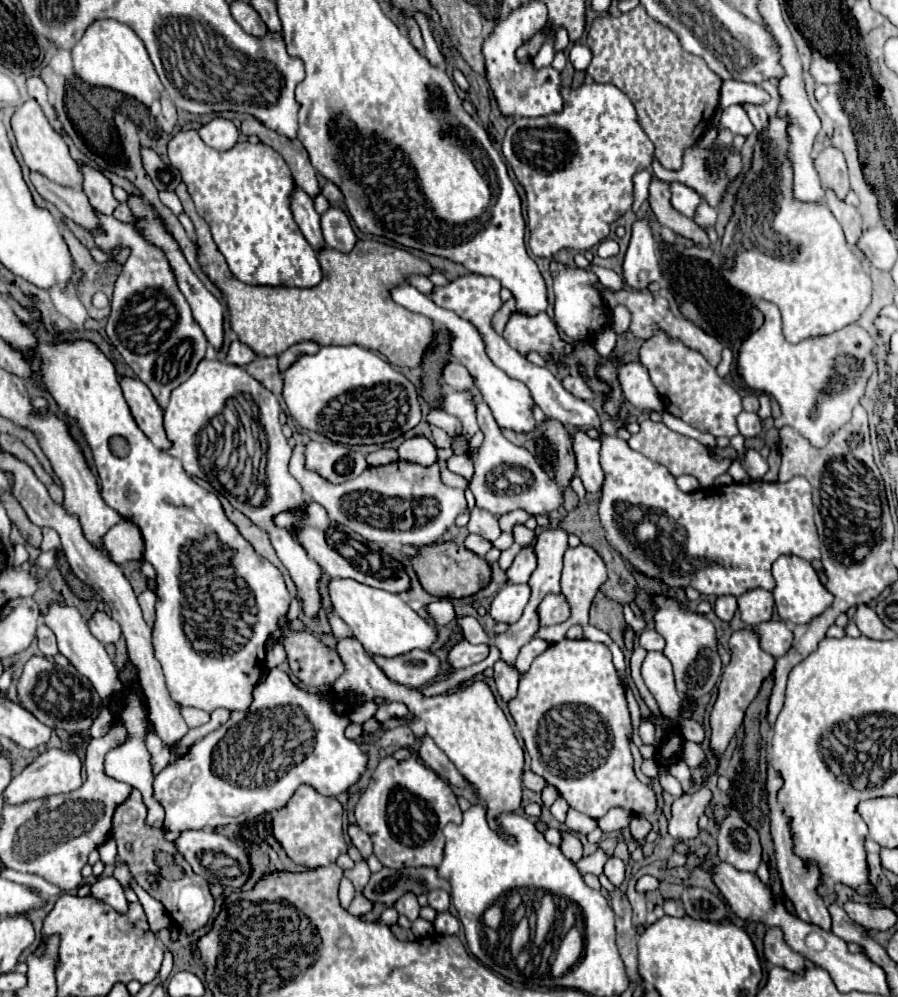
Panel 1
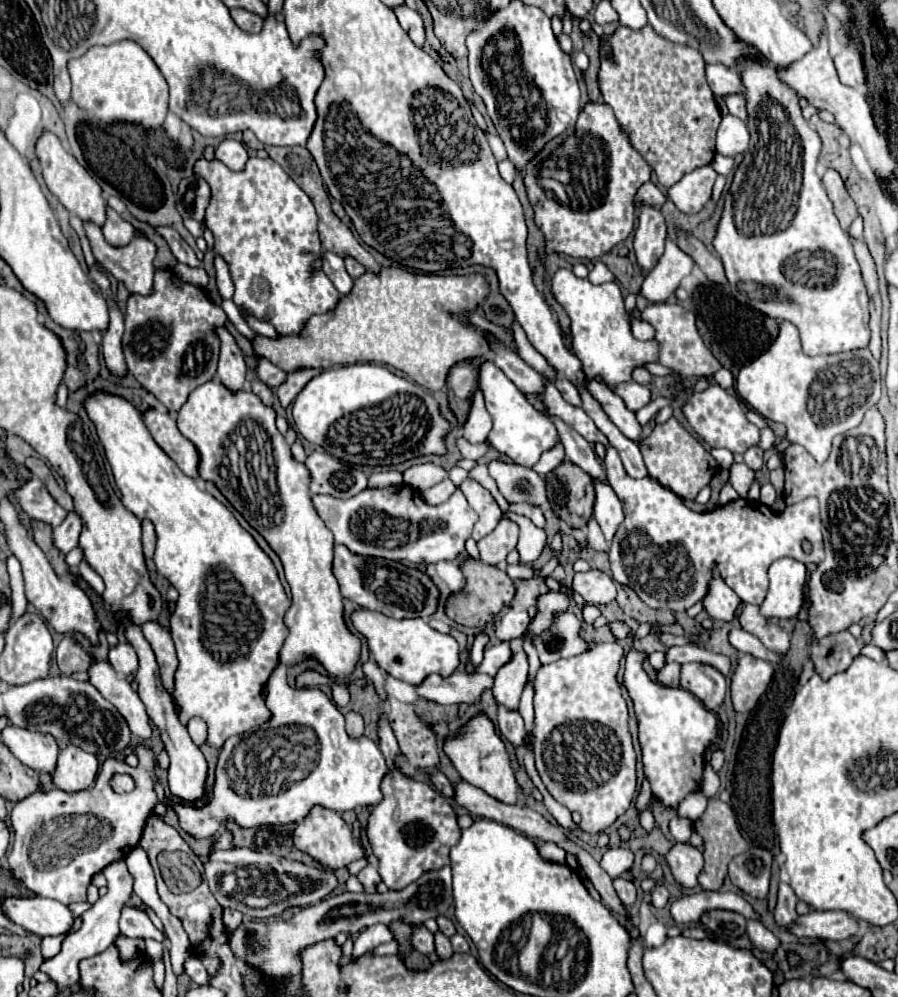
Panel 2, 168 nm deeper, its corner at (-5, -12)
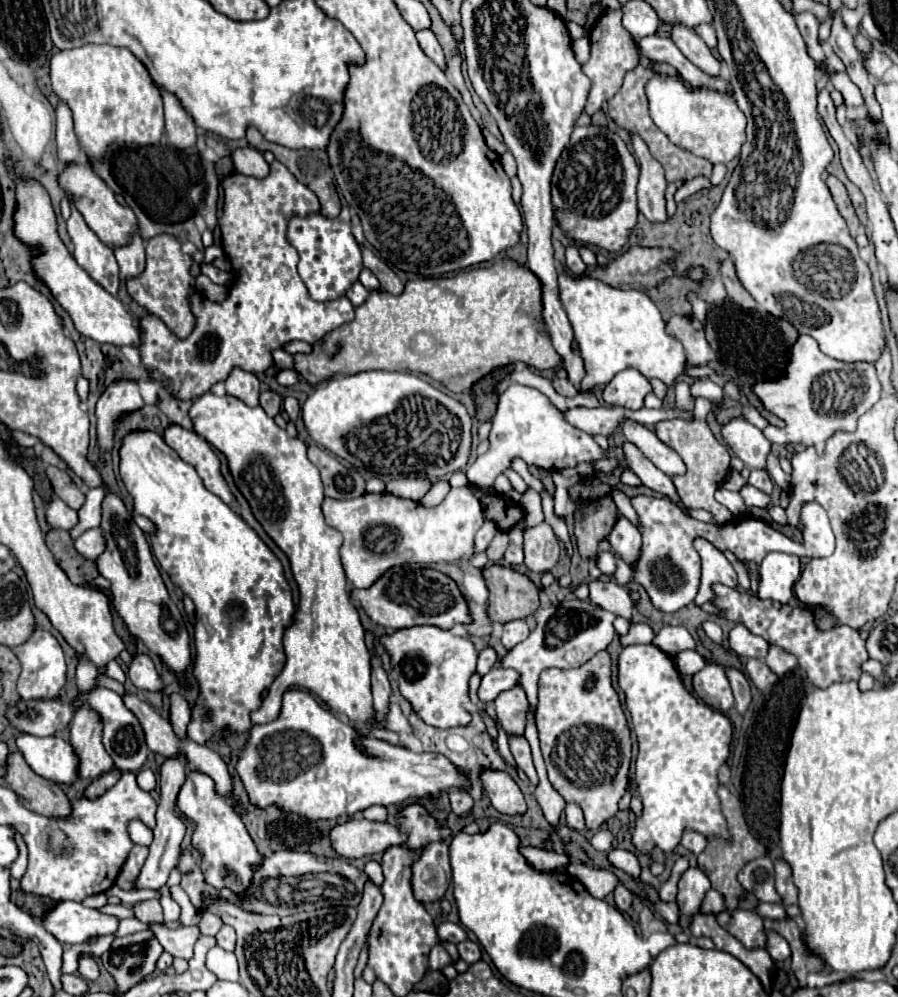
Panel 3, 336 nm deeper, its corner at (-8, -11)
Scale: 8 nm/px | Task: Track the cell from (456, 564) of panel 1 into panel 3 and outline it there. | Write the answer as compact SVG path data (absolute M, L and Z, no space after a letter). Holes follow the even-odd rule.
M490 565L482 573L490 589L488 615L492 621L508 623L526 619L538 611L540 587L526 575L502 565Z

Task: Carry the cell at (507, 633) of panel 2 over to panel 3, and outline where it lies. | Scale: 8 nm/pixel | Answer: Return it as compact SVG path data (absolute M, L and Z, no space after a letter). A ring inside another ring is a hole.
M510 621L504 625L504 633L502 633L502 645L506 649L516 647L516 643L522 643L526 637L530 635L528 623L526 621Z

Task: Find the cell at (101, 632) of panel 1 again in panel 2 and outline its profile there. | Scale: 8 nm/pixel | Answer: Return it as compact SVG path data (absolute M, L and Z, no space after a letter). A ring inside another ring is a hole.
M119 642L109 650L109 662L121 676L129 676L137 670L137 654L131 644Z

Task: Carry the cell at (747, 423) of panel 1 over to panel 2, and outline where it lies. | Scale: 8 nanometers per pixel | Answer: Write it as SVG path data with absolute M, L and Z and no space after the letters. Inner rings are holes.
M753 446L753 448L749 448L749 450L745 452L745 464L747 464L751 470L759 470L761 464L763 464L763 456L765 456L763 448L761 448L761 446Z

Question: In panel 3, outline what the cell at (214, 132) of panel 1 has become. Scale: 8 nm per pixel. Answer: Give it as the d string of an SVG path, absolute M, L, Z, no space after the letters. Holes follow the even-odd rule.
M244 147L232 151L232 161L238 173L250 175L250 177L266 177L270 171L270 165L264 161L262 153L254 147Z

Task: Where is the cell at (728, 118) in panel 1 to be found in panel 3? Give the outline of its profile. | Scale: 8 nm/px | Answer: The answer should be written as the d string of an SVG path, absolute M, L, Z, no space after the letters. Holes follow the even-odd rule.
M656 73L646 83L646 97L650 105L650 117L674 145L698 157L704 157L714 165L730 163L734 157L740 155L740 147L746 141L746 117L736 107L732 91L716 91L706 87L698 87L696 91L692 91L692 87L680 73Z

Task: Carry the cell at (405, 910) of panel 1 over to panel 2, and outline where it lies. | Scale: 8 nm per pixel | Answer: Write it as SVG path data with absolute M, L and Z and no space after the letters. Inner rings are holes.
M415 924L413 932L411 932L411 944L415 950L423 952L423 954L431 954L433 948L433 934L423 926L423 924Z

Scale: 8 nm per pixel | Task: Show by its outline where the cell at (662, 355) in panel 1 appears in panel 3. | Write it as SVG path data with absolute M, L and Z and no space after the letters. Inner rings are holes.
M742 417L732 419L730 425L722 427L722 435L728 447L748 465L748 469L766 469L766 457L770 453L770 441L760 429L746 423Z

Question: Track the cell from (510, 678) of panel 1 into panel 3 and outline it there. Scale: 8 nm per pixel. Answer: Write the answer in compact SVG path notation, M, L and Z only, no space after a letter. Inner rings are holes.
M510 737L510 751L518 763L518 767L526 773L528 781L532 787L538 785L538 775L536 775L536 769L534 769L534 763L532 763L532 753L530 753L530 745L526 741L526 737Z

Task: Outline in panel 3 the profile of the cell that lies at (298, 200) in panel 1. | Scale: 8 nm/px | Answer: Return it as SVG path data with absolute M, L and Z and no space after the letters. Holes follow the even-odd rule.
M354 283L350 289L348 289L348 293L346 293L346 297L356 305L356 307L360 307L364 301L366 301L366 297L368 297L368 291L364 289L364 285L362 283Z

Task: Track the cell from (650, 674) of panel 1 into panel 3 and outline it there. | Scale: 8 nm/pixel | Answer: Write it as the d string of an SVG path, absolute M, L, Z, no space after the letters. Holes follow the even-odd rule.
M682 651L674 657L674 661L676 661L676 667L680 669L682 675L694 675L696 671L704 669L704 665L706 665L698 651Z

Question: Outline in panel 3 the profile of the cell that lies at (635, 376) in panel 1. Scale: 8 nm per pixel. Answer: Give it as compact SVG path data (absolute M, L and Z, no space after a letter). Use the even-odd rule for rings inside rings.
M636 369L620 371L604 389L604 401L608 405L620 405L626 409L640 409L644 397L652 391L648 379Z

